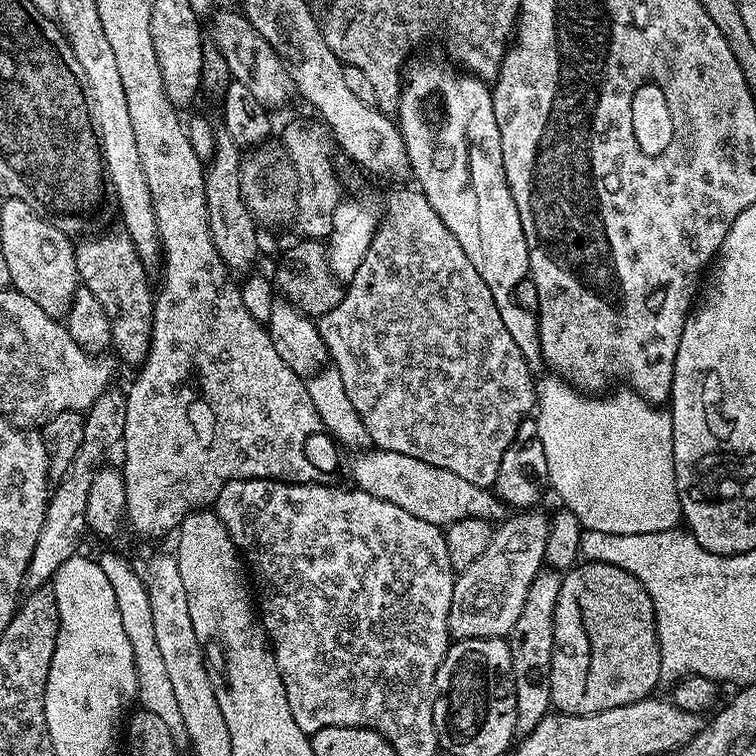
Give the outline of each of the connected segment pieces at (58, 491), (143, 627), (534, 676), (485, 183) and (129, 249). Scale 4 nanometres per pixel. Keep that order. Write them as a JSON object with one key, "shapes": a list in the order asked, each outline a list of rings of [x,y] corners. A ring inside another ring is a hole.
{"shapes":[[[[110,386],[92,404],[84,417],[84,441],[74,454],[74,462],[70,462],[68,472],[62,474],[50,492],[48,509],[44,511],[42,530],[38,530],[38,538],[34,542],[34,554],[30,554],[28,569],[24,575],[24,588],[31,590],[45,587],[52,575],[66,562],[66,558],[77,555],[81,551],[80,539],[88,528],[86,522],[86,501],[90,495],[90,485],[94,482],[94,474],[109,463],[108,455],[112,447],[119,445],[124,439],[126,430],[126,392],[123,387]]],[[[116,552],[99,553],[102,574],[110,582],[114,590],[114,598],[118,602],[118,614],[122,618],[122,626],[126,630],[126,638],[130,638],[130,646],[134,649],[134,666],[138,670],[138,704],[141,709],[150,714],[156,714],[171,728],[172,735],[180,738],[184,736],[182,714],[178,710],[178,701],[174,698],[174,690],[166,665],[158,651],[158,642],[154,638],[154,617],[150,614],[150,598],[148,586],[143,575],[140,576],[132,569],[130,561],[119,556]]],[[[541,570],[530,582],[530,594],[526,594],[526,603],[522,605],[522,614],[518,614],[518,622],[514,622],[512,631],[506,639],[510,658],[512,659],[512,673],[516,687],[516,731],[527,734],[542,722],[544,716],[549,715],[552,708],[552,695],[548,675],[552,669],[552,652],[556,648],[554,642],[554,608],[558,606],[561,573],[556,570]]],[[[447,59],[420,60],[409,63],[402,76],[400,85],[400,105],[395,115],[401,134],[405,138],[406,154],[409,156],[408,167],[411,175],[416,175],[419,191],[434,206],[438,218],[446,222],[446,230],[458,238],[458,246],[470,258],[474,270],[486,282],[490,294],[494,294],[494,302],[498,306],[498,314],[502,314],[502,322],[510,338],[522,350],[529,368],[533,370],[545,367],[542,354],[542,342],[538,334],[538,316],[531,307],[523,308],[516,304],[515,292],[520,283],[529,279],[528,247],[526,234],[522,230],[522,218],[518,214],[518,206],[514,206],[514,198],[510,194],[510,186],[506,182],[506,170],[502,162],[502,138],[498,130],[498,122],[494,118],[494,102],[491,87],[477,76],[453,66]]],[[[112,231],[89,235],[75,245],[76,269],[82,287],[98,298],[102,310],[106,310],[106,318],[110,318],[111,351],[117,352],[126,363],[140,366],[148,357],[152,341],[154,284],[148,281],[149,269],[140,261],[138,250],[127,232]]]]}

